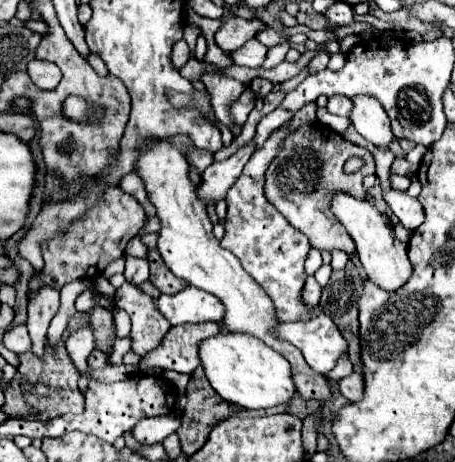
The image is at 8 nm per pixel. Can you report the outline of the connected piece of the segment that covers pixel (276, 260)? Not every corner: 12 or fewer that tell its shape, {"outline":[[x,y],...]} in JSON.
{"outline":[[316,102],[268,136],[228,190],[220,246],[274,302],[302,304],[310,242],[264,196],[286,136],[316,122]]}

